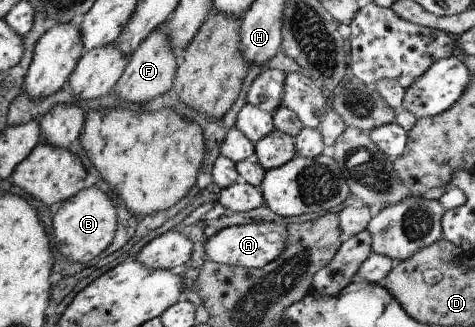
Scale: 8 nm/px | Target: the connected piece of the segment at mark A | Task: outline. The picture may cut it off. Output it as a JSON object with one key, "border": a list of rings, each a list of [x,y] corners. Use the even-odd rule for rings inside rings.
{"border":[[[247,222],[244,225],[233,225],[207,238],[203,252],[207,261],[225,266],[238,266],[246,269],[258,269],[275,260],[285,246],[287,231],[281,224],[273,222]]]}

